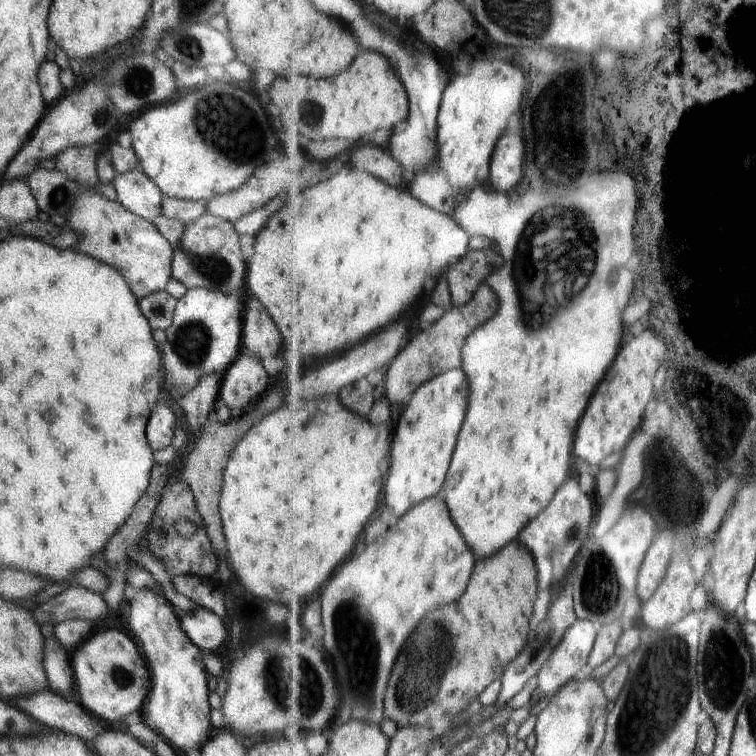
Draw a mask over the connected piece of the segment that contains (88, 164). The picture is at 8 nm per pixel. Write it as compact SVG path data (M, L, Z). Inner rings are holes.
M88 145L68 146L54 159L55 168L67 174L70 180L80 186L80 192L72 210L66 216L64 226L78 234L78 242L73 247L76 252L88 254L118 270L132 294L142 300L153 292L165 290L171 279L171 262L175 252L153 223L126 210L118 200L104 198L96 190L99 183L97 158L96 148Z

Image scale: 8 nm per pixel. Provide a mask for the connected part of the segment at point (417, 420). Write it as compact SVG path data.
M454 369L427 382L414 394L414 402L408 405L395 435L390 480L386 488L388 504L396 514L406 514L426 498L431 499L444 490L452 456L458 446L458 436L468 414L470 392L470 382L464 369Z

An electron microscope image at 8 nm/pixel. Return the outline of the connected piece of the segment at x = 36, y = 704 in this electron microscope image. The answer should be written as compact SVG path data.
M49 688L32 696L16 698L12 704L30 718L44 722L50 728L72 732L72 736L78 736L83 741L96 738L105 729L102 722L81 705L54 694Z

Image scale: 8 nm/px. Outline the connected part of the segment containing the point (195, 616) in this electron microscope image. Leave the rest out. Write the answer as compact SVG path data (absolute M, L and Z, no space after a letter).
M196 606L179 616L182 630L202 652L215 653L226 638L224 623L214 612Z

